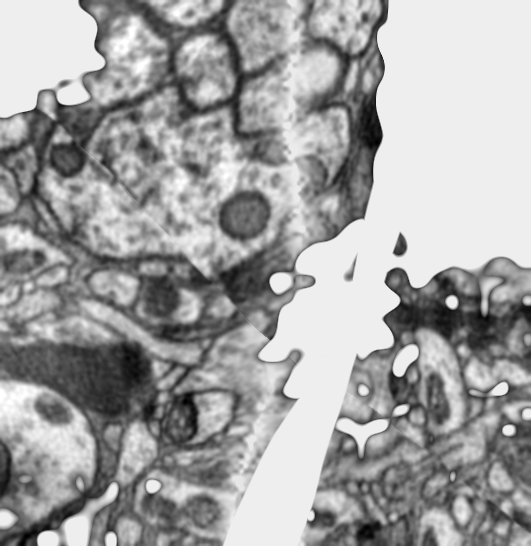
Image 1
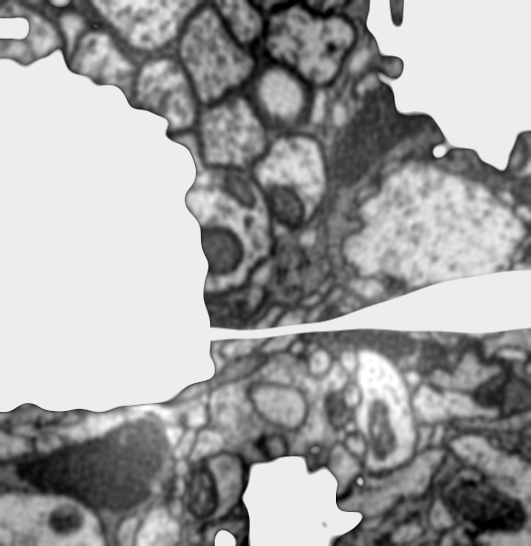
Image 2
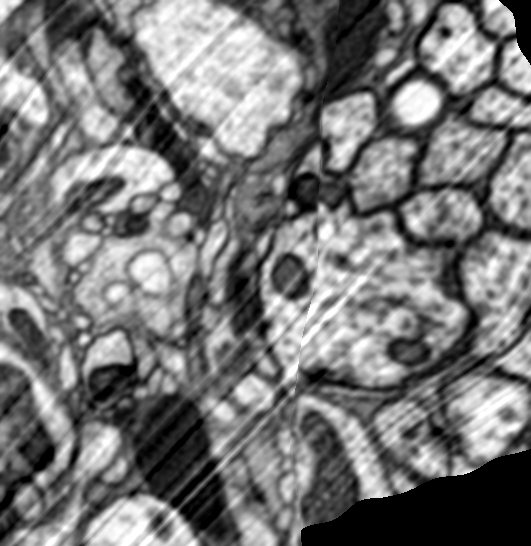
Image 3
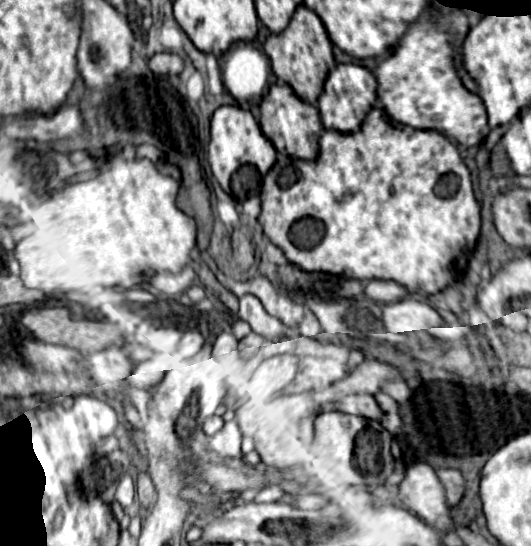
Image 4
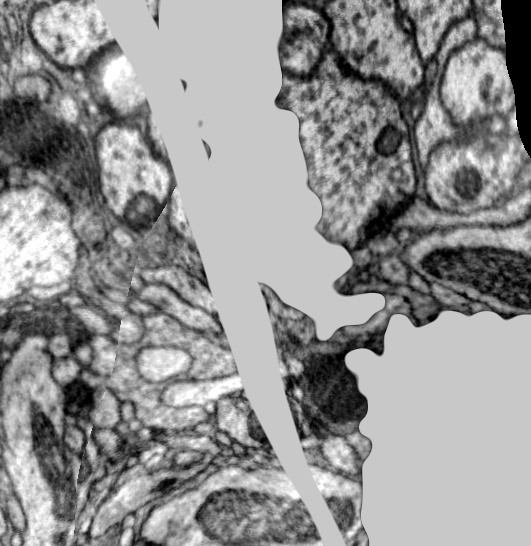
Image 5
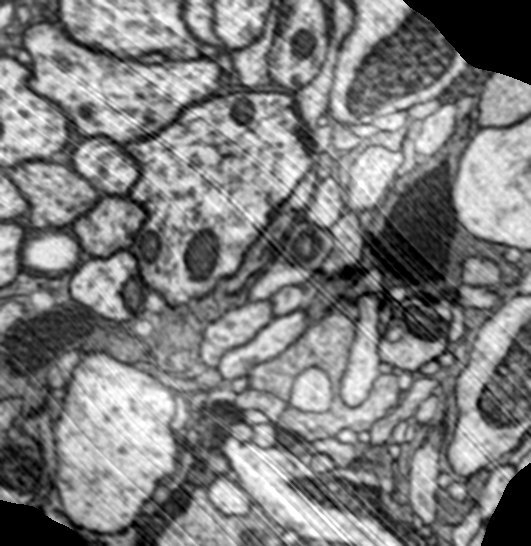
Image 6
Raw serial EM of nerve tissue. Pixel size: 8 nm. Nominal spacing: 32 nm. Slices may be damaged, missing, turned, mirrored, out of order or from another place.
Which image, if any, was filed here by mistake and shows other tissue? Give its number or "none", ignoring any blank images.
none

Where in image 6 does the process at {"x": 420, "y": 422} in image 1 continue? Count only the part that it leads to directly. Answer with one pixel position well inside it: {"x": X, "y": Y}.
{"x": 321, "y": 462}

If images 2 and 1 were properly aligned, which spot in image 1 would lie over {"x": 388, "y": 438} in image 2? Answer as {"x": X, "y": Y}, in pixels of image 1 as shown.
{"x": 444, "y": 408}

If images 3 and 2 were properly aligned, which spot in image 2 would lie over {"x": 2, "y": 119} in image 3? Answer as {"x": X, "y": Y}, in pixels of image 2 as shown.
{"x": 472, "y": 480}

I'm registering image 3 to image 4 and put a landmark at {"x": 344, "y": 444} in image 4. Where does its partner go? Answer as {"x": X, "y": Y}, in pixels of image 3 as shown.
{"x": 108, "y": 358}

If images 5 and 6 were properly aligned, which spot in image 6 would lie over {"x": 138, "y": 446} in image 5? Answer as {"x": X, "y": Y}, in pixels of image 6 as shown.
{"x": 387, "y": 442}

